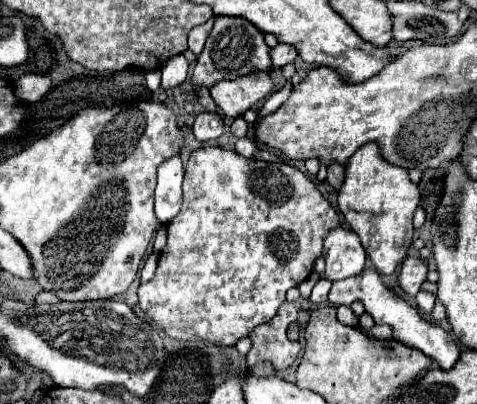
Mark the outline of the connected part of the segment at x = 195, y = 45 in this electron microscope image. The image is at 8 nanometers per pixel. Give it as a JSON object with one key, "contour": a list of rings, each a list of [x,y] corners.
{"contour":[[[214,19],[206,21],[204,25],[194,27],[194,29],[190,31],[190,35],[188,35],[188,49],[190,49],[196,57],[198,57],[198,55],[202,53],[202,49],[204,49],[204,43],[206,43],[210,31],[212,31],[212,23],[214,23]]]}

